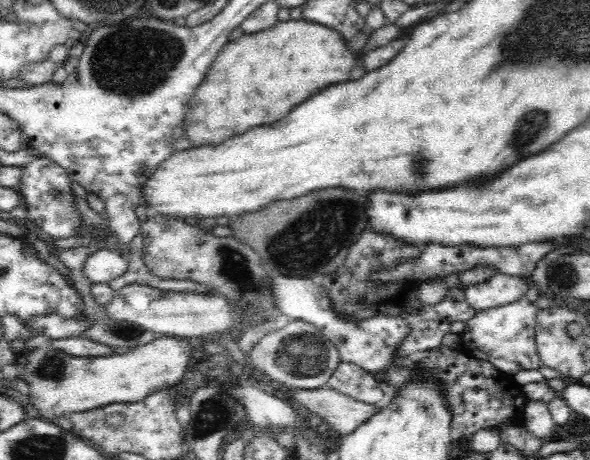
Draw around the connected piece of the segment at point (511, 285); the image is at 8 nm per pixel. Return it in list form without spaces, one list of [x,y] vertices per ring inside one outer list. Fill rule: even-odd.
[[[496,274],[484,282],[460,287],[466,303],[476,311],[498,307],[524,296],[530,281],[518,276]]]

